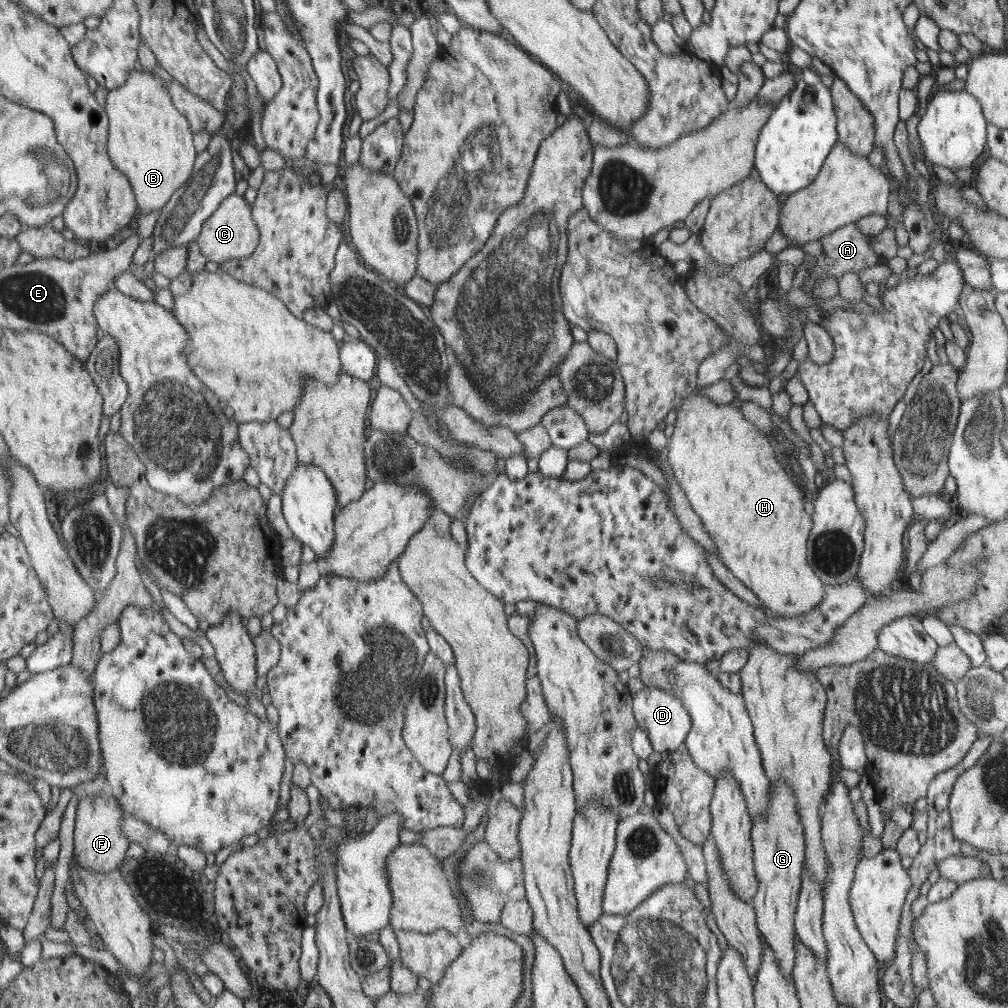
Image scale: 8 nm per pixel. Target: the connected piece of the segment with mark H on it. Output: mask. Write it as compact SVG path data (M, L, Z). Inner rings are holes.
M695 389L677 410L674 431L668 444L668 462L674 478L694 513L700 516L719 559L724 566L750 588L759 604L775 616L794 618L810 613L825 596L825 584L814 574L807 561L807 541L812 518L805 512L798 482L776 458L770 440L752 422L744 419L741 408L716 404L701 389Z

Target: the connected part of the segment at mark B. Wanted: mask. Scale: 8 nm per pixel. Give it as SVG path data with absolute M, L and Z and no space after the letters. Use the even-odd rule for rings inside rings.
M139 67L130 71L120 88L108 92L106 110L110 121L107 148L110 150L111 161L131 183L142 213L146 215L153 210L160 210L171 200L176 190L191 178L192 166L195 166L196 152L186 116L172 102L166 82L160 77L152 76L150 72L140 70Z

